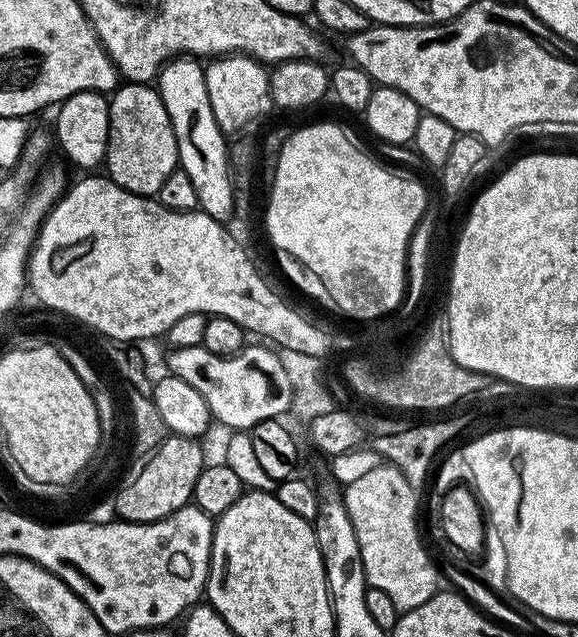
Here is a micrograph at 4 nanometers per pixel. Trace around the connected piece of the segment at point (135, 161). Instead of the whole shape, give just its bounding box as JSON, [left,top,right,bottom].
[106,83,178,198]

